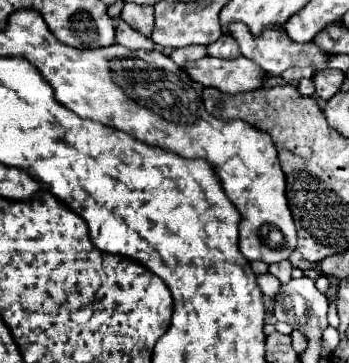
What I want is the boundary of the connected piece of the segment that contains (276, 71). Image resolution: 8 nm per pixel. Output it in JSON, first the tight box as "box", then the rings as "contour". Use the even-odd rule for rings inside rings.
{"box":[231,23,331,75],"contour":[[[231,23],[231,37],[239,43],[241,55],[255,61],[257,65],[261,65],[269,75],[281,75],[285,69],[295,69],[295,67],[313,67],[315,71],[323,71],[323,69],[327,69],[327,61],[331,57],[327,51],[323,51],[313,41],[311,43],[295,43],[295,41],[287,39],[287,33],[283,31],[283,27],[267,27],[267,31],[263,31],[263,35],[255,37],[241,23]]]}

